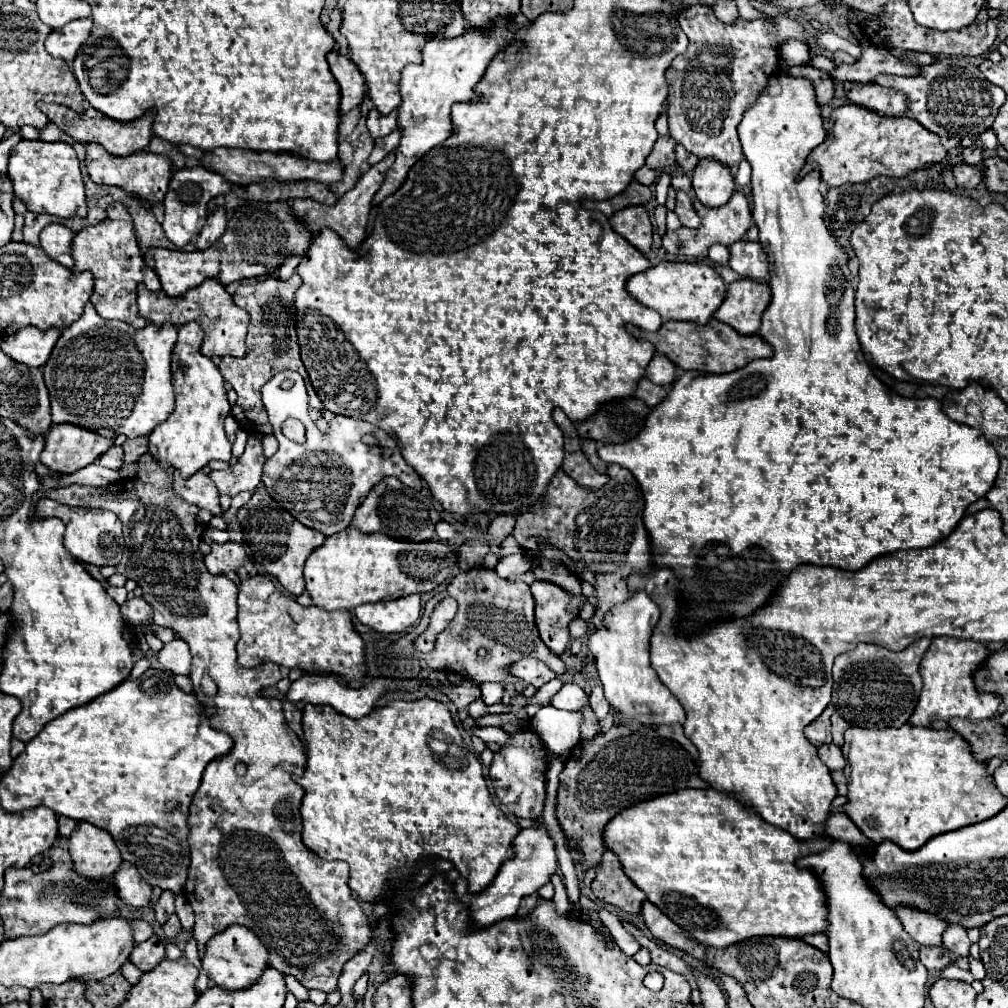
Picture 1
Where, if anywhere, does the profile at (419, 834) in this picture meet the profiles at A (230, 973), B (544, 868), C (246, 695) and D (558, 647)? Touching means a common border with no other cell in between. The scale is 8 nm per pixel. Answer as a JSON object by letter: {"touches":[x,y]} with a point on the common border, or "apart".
{"A":"apart","B":{"touches":[502,863]},"C":{"touches":[301,832]},"D":"apart"}

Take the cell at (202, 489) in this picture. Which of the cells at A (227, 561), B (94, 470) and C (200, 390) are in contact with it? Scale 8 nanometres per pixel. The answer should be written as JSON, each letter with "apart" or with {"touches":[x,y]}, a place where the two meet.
{"A":"apart","B":"apart","C":{"touches":[190,476]}}

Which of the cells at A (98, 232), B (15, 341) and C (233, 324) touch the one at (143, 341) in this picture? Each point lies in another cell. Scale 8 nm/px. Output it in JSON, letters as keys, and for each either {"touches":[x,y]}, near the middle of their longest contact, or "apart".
{"A":{"touches":[116,319]},"B":{"touches":[52,347]},"C":{"touches":[163,324]}}

